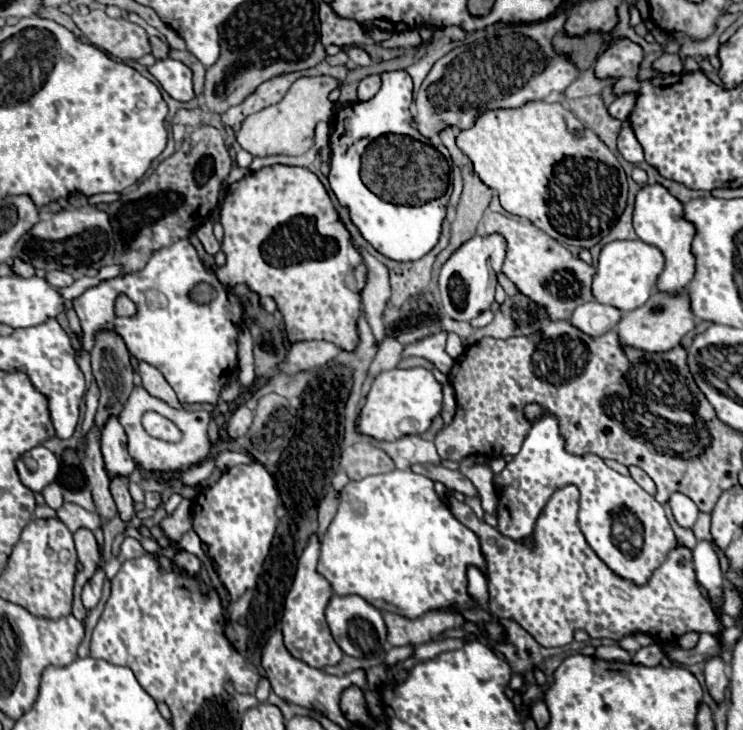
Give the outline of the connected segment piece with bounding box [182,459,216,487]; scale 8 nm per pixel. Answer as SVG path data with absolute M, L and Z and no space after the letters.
M206 459L206 461L202 461L200 465L196 465L196 467L192 467L190 471L186 471L186 473L182 475L182 483L184 483L186 487L196 487L196 485L202 483L204 479L208 479L208 475L212 475L214 469L216 469L216 461L214 461L214 459Z

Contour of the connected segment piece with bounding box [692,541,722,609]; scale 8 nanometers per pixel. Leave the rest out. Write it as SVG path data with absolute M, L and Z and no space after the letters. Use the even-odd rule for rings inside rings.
M700 541L692 553L694 559L694 569L698 581L708 589L712 597L712 607L716 609L722 599L722 573L720 573L720 563L716 557L716 551L712 549L710 543Z

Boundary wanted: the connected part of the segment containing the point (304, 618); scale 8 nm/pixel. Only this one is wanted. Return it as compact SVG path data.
M312 535L308 541L308 547L304 549L304 553L298 561L298 569L296 569L296 577L294 577L294 581L298 581L298 583L292 585L292 589L286 595L284 615L282 615L282 633L284 633L284 645L288 647L288 651L294 657L302 659L304 663L308 663L312 667L322 669L326 665L336 665L344 653L332 639L332 633L326 623L324 609L332 597L332 587L316 571L318 555L320 555L320 543L318 543L318 537Z

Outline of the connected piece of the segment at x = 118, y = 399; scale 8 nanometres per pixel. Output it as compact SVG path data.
M100 333L96 335L96 345L90 351L92 355L92 373L100 389L100 401L94 417L96 429L104 429L108 423L108 417L120 417L124 409L124 401L128 399L128 393L132 393L134 383L132 383L132 365L130 365L130 353L124 345L124 341L116 333Z

